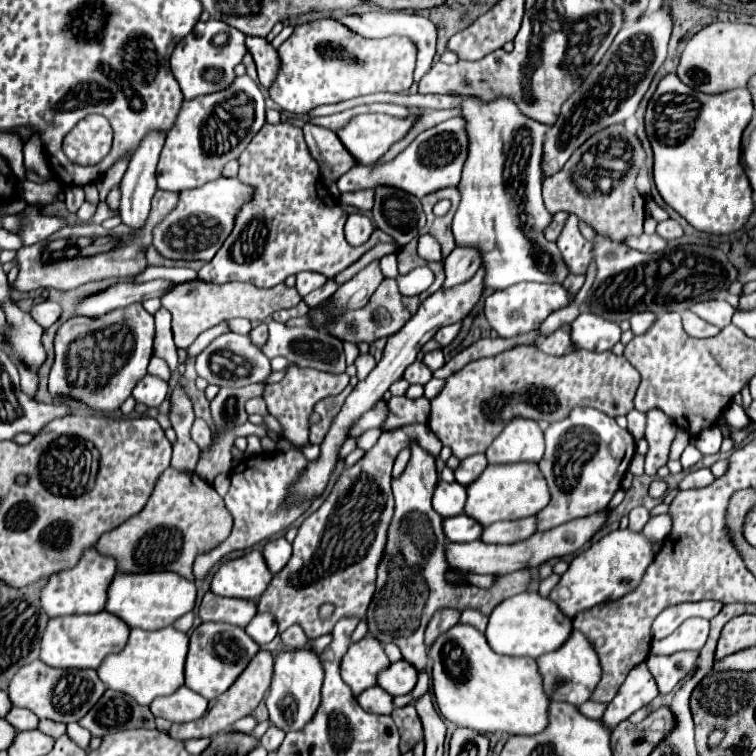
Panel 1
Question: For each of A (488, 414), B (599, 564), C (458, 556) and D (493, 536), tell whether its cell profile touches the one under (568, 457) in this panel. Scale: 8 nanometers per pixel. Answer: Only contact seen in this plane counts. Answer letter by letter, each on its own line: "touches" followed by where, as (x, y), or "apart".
A: touches (583, 407)
B: apart
C: touches (572, 519)
D: touches (536, 523)

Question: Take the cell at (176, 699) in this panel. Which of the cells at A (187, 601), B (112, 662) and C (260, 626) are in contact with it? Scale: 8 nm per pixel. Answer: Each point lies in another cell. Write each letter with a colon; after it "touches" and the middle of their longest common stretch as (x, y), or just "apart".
A: apart
B: touches (167, 694)
C: apart

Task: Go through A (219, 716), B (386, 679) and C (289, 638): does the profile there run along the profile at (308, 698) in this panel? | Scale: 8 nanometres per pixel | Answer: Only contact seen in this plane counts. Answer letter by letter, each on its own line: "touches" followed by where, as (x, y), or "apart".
A: touches (271, 678)
B: apart
C: touches (297, 648)

